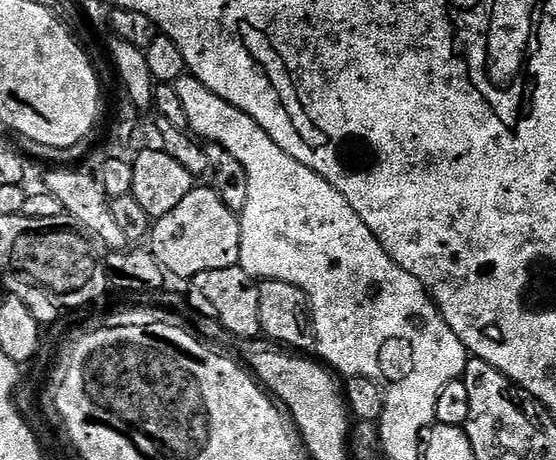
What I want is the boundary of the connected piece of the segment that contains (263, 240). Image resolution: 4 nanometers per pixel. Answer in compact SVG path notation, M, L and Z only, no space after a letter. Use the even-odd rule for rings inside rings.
M185 76L179 78L174 85L178 92L178 100L182 100L182 108L186 108L186 116L188 117L191 133L196 136L201 134L201 136L205 138L205 140L203 140L205 143L216 143L220 145L223 153L227 155L227 157L233 157L242 164L242 168L245 169L246 176L249 178L250 192L248 204L244 208L243 213L239 215L239 266L247 272L251 278L263 280L265 282L285 282L286 284L294 284L294 288L302 288L302 292L308 297L308 304L312 308L312 329L314 331L315 349L320 349L321 356L319 355L319 357L323 359L333 371L341 370L344 376L369 378L370 380L379 382L380 389L385 392L391 392L395 386L420 386L421 408L428 410L428 412L435 411L436 405L438 404L438 396L442 392L442 388L446 388L446 384L457 381L457 379L463 375L470 355L468 349L462 344L462 340L458 340L458 336L446 324L446 320L441 316L440 309L436 307L436 303L428 297L428 292L425 290L423 284L421 284L413 274L403 270L402 267L385 252L382 248L382 244L374 236L374 232L370 232L370 228L366 228L366 224L358 216L358 212L354 212L354 208L346 200L346 196L342 196L342 192L338 192L327 182L327 180L322 176L318 176L310 168L298 164L298 160L294 160L294 156L282 152L282 148L278 148L278 144L274 144L274 140L249 116L249 114L243 114L237 106L231 106L229 102L222 100L214 92L210 92L210 88L206 88L206 84L202 84L197 78Z

